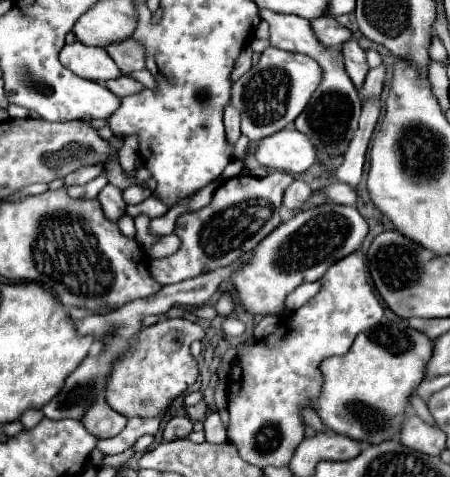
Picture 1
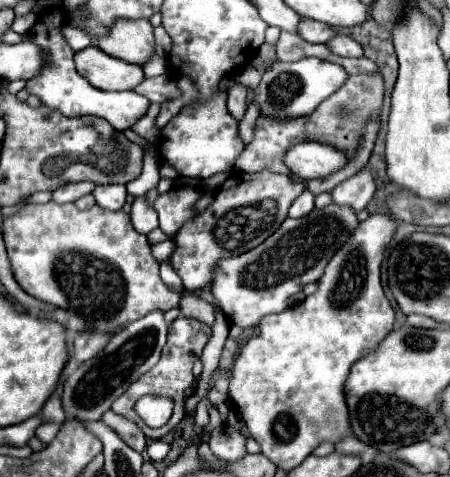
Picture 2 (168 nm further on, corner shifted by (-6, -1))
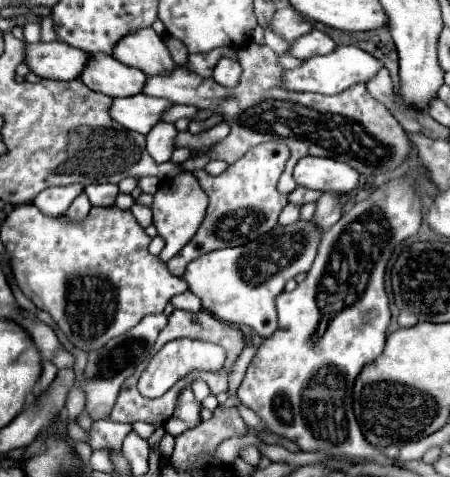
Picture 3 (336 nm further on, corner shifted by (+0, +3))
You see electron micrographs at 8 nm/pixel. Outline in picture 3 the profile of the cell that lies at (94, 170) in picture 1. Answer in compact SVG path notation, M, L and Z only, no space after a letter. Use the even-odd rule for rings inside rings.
M80 184L72 186L56 186L56 188L46 188L40 192L40 196L34 198L34 204L38 210L46 216L62 216L66 208L72 204L72 200L82 192L84 188Z

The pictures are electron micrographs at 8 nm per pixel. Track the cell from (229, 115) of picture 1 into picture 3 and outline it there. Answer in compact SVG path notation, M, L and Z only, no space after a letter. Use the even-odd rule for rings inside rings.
M220 58L218 64L214 66L212 78L222 86L236 86L238 80L240 80L240 74L242 74L242 68L240 68L240 64L236 60Z

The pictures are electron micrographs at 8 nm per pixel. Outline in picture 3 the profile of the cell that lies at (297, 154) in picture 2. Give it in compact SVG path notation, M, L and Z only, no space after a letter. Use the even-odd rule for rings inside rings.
M306 156L294 168L294 180L310 190L348 194L360 186L358 172L334 158Z

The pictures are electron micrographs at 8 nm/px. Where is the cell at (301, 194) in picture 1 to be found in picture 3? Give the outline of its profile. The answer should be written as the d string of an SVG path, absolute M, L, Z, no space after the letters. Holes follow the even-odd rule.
M286 204L286 208L284 208L282 214L280 214L278 224L282 224L282 226L286 226L286 224L294 224L294 222L298 220L298 216L300 216L300 208L294 206L294 204Z

